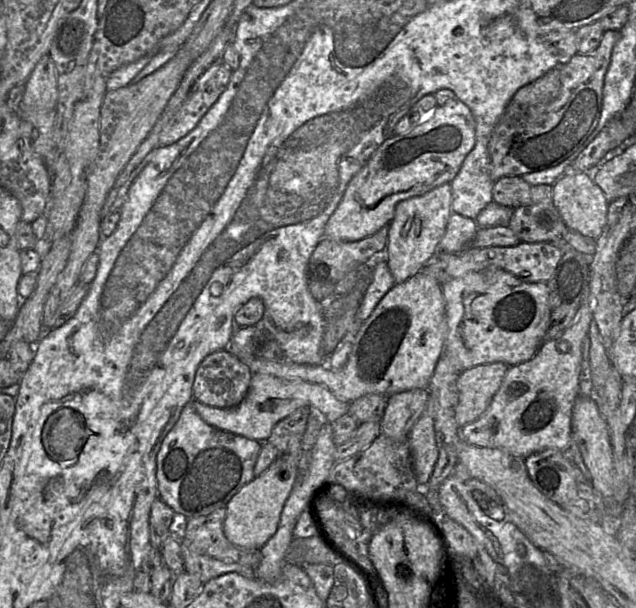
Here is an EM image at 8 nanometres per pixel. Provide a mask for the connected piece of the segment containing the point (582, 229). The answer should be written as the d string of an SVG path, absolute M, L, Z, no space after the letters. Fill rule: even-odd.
M567 171L552 185L552 201L566 226L581 234L597 239L606 224L609 201L593 180L592 172Z

